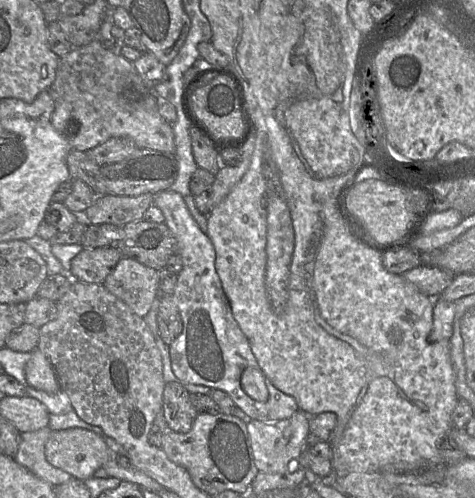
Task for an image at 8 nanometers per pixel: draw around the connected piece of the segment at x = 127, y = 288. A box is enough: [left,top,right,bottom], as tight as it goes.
[103,256,160,318]

